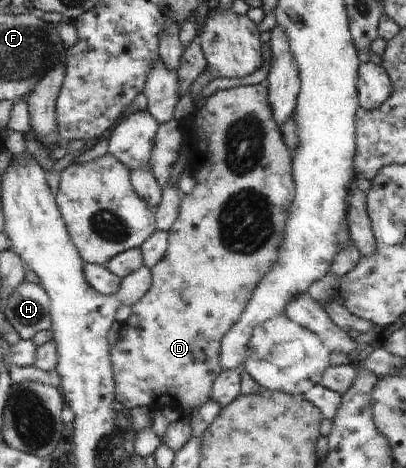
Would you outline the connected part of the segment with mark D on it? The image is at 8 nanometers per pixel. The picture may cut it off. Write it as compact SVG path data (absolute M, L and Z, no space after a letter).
M267 82L257 85L243 85L232 89L221 89L215 95L207 99L207 103L196 109L190 116L191 127L184 129L184 136L187 144L190 145L190 165L188 170L190 175L196 179L196 186L192 192L182 197L179 209L179 219L173 229L169 231L170 245L167 255L159 261L152 270L154 274L153 287L141 301L137 301L132 308L132 314L121 324L119 339L115 341L112 348L113 372L117 379L117 400L125 408L145 406L151 413L164 410L165 407L174 409L180 413L180 417L187 422L189 415L197 411L197 407L203 407L205 403L213 402L213 389L217 381L224 372L221 367L221 353L224 338L232 331L233 325L245 314L245 307L249 306L249 299L253 298L253 291L260 286L261 281L269 271L273 270L273 265L277 263L281 252L281 243L285 240L285 223L289 221L289 207L293 205L295 199L296 184L293 181L292 153L288 144L285 143L282 129L277 125L273 117L273 107L269 103L269 93Z

